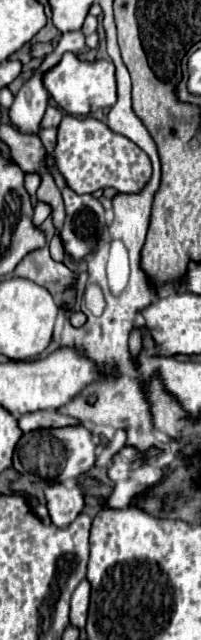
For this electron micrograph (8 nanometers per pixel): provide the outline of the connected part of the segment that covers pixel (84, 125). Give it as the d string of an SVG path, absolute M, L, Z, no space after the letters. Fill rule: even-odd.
M64 115L58 127L58 141L52 151L52 159L66 185L78 195L94 193L106 187L112 187L118 193L140 193L152 175L150 157L128 137L114 133L106 123L94 117L80 119Z

